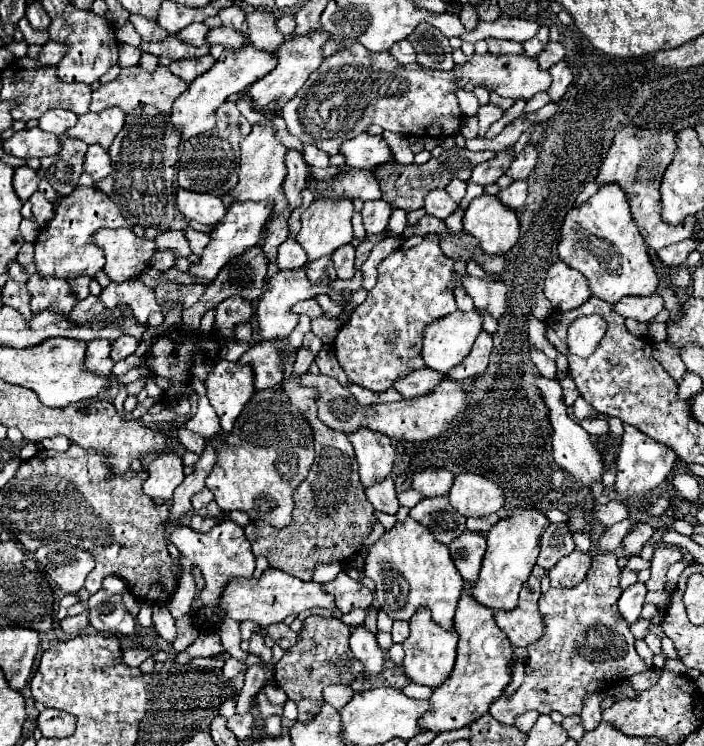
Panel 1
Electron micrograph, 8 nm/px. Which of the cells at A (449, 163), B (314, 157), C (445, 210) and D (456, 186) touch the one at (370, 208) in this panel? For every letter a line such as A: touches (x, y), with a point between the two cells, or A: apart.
A: touches (386, 202)
B: apart
C: apart
D: apart

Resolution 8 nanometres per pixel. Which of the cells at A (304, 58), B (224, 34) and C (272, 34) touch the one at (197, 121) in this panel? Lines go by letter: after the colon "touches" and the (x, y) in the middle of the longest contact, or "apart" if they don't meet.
A: touches (264, 75)
B: touches (236, 47)
C: touches (258, 49)

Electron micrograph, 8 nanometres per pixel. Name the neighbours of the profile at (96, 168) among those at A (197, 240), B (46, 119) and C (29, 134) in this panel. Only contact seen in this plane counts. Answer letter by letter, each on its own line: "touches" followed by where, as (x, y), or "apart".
A: apart
B: apart
C: apart

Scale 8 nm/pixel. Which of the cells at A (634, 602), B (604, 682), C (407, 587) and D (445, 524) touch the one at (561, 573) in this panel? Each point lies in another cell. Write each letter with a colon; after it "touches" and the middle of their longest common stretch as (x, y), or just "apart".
A: apart
B: touches (578, 581)
C: apart
D: apart

